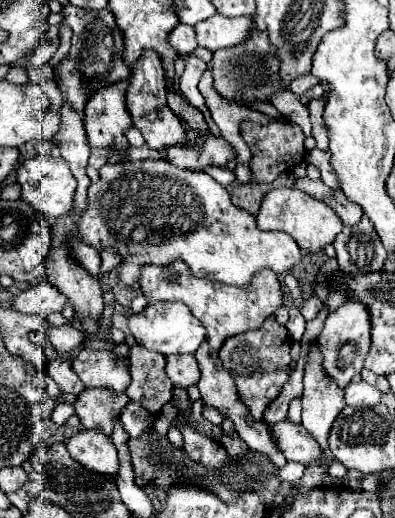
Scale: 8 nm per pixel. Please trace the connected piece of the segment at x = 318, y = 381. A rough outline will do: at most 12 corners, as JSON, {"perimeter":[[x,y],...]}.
{"perimeter":[[320,346],[308,350],[302,426],[324,448],[346,406],[344,390],[326,376]]}

